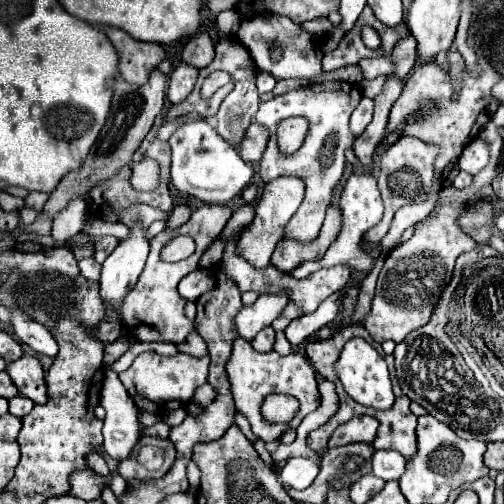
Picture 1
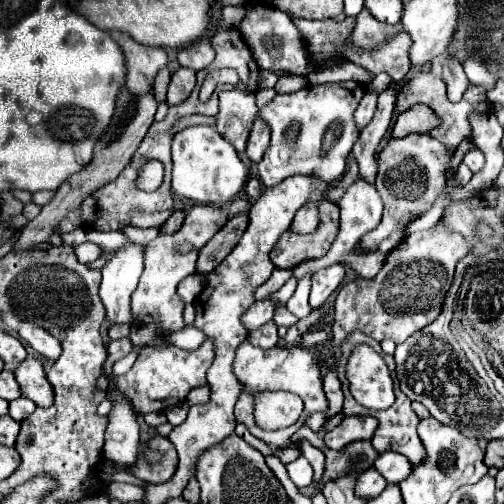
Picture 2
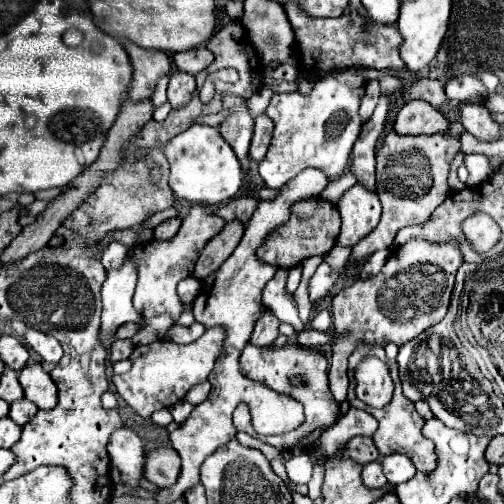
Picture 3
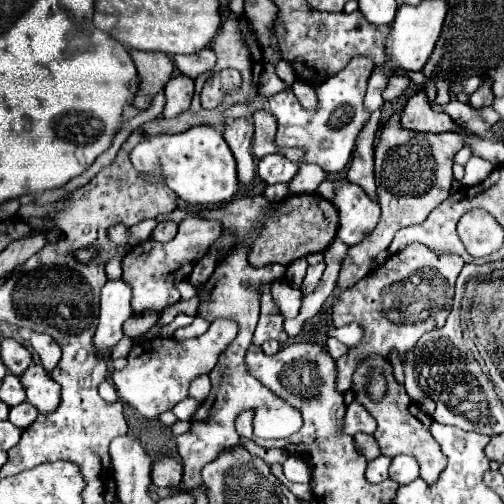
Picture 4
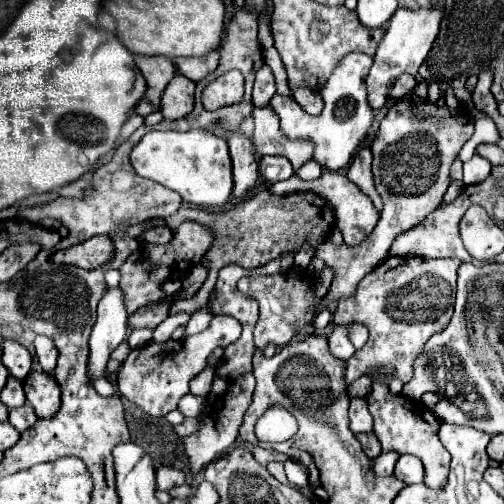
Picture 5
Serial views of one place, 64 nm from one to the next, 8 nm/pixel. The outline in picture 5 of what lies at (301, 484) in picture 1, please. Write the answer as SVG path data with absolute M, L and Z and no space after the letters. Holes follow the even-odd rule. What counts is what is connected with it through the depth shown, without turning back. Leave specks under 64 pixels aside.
M286 460L286 476L292 484L298 486L308 486L308 470L304 468L304 464L300 464L298 460Z

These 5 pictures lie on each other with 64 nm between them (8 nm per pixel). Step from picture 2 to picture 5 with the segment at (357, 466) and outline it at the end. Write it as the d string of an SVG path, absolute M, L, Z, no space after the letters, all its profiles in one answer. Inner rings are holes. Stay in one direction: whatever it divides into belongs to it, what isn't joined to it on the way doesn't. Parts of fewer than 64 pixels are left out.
M372 432L370 434L358 434L356 438L362 444L362 450L364 450L366 456L370 456L374 460L380 454L380 442L376 440L376 436Z

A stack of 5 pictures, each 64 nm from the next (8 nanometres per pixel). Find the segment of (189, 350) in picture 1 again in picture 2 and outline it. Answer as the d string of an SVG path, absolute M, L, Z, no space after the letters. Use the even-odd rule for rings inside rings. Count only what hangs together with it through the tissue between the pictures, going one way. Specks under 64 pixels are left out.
M186 326L184 330L178 330L174 334L168 334L166 338L174 346L178 346L182 350L196 350L196 348L200 348L200 342L206 340L206 336L198 328L194 328L194 326Z

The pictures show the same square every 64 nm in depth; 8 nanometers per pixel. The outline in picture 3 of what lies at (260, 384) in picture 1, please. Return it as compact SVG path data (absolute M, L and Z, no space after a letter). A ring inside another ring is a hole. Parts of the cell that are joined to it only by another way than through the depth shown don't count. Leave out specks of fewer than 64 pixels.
M248 344L244 348L244 352L240 354L240 370L244 372L244 376L248 376L250 380L256 380L260 384L266 384L268 388L282 392L282 394L290 394L296 400L300 400L304 404L304 424L300 424L300 428L284 434L284 436L256 436L256 430L252 428L252 418L250 418L250 408L246 404L240 404L234 410L234 426L236 430L244 430L250 436L262 440L264 444L276 446L280 450L288 450L292 448L296 442L300 442L304 436L308 436L312 430L316 428L330 428L336 422L338 416L338 404L332 400L332 394L328 390L328 360L322 356L320 350L316 348L302 348L302 346L282 346L282 348L258 348Z

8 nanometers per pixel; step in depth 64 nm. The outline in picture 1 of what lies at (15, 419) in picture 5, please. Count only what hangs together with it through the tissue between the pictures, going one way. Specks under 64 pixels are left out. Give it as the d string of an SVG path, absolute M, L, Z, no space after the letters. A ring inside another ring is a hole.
M14 396L12 400L8 400L10 402L10 414L14 414L14 416L18 416L18 418L22 418L22 416L26 416L30 410L32 410L32 406L34 406L34 402L30 400L30 398L26 398L26 396Z

